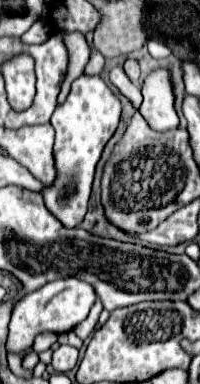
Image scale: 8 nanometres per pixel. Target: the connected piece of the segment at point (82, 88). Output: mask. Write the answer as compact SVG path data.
M81 75L73 81L71 91L61 107L55 109L53 127L57 135L57 143L53 145L55 155L55 169L57 177L47 189L43 189L43 199L49 213L59 219L65 227L77 227L85 213L87 201L91 195L91 183L95 175L95 167L101 159L105 143L113 137L119 117L121 117L121 101L119 97L105 85L101 77L87 77Z

